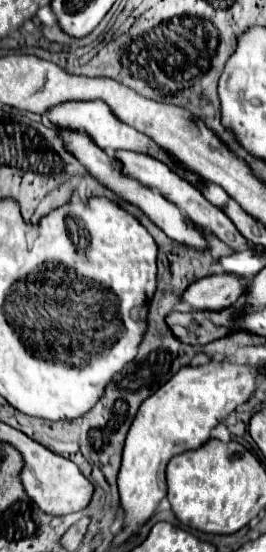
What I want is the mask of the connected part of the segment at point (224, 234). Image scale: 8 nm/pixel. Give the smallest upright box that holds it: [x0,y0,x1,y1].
[114,151,248,249]

